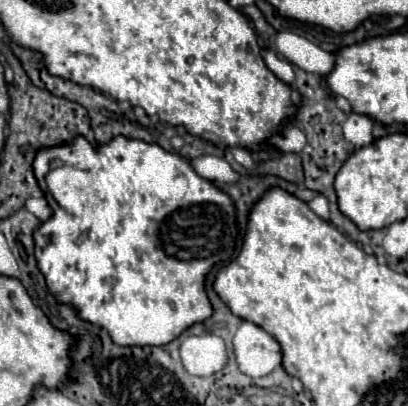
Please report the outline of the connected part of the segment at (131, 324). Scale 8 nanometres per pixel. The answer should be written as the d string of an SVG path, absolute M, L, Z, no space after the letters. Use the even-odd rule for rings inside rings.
M78 136L72 144L64 146L54 146L54 148L44 148L38 152L34 160L34 174L46 192L46 198L50 200L50 206L54 208L54 214L50 220L46 220L36 232L34 232L34 242L36 242L36 260L38 268L42 270L46 284L50 292L58 298L58 302L72 304L78 310L78 316L102 326L104 330L110 332L112 340L120 346L164 346L170 344L174 338L178 338L186 328L192 324L204 322L212 316L212 304L208 300L204 280L206 274L220 262L230 262L236 256L238 250L238 216L236 216L236 206L234 200L210 180L202 180L190 164L188 158L180 156L178 152L168 152L160 148L158 144L148 144L142 140L126 140L124 136L118 136L118 140L112 140L110 144L104 146L92 146L86 138Z

